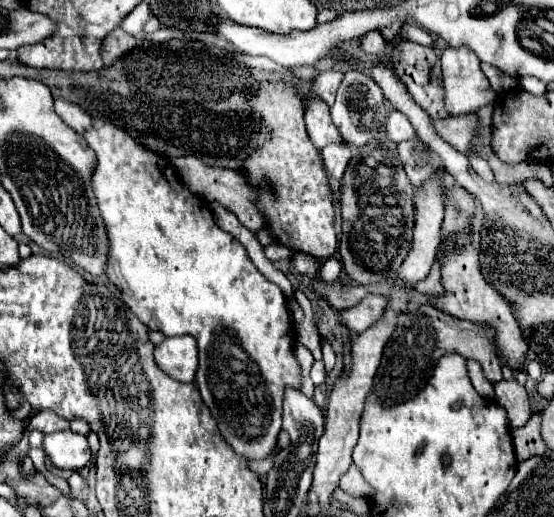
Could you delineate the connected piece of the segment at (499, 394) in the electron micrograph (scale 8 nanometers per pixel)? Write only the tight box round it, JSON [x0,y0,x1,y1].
[494,380,532,430]

